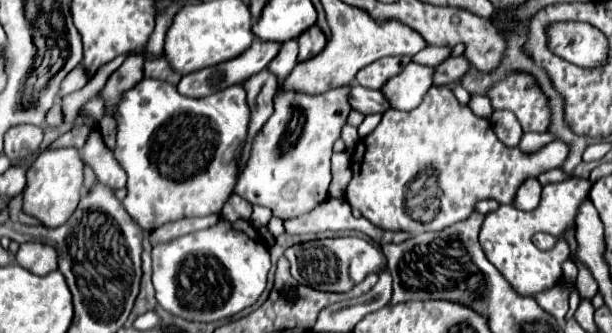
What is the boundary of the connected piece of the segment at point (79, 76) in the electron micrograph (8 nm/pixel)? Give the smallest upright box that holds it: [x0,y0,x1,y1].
[59,65,89,99]

